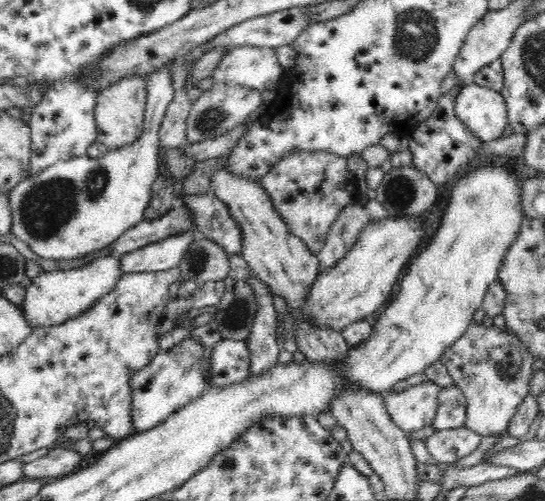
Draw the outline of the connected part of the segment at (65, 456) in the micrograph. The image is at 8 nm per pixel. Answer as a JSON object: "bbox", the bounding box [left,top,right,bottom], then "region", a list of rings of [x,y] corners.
{"bbox":[24,447,82,479],"region":[[[63,447],[49,449],[45,456],[24,464],[24,479],[68,476],[79,470],[82,455]]]}

